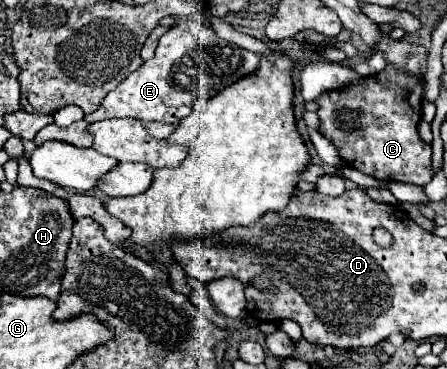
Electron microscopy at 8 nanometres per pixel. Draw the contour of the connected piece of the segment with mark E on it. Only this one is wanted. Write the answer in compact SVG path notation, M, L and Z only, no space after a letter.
M182 20L160 38L156 56L146 60L138 72L132 72L126 80L122 80L122 84L108 92L98 110L86 116L86 120L92 124L106 118L138 118L144 122L156 120L178 124L190 114L198 96L216 96L230 84L242 80L248 74L254 74L258 64L258 54L222 40L202 20Z

